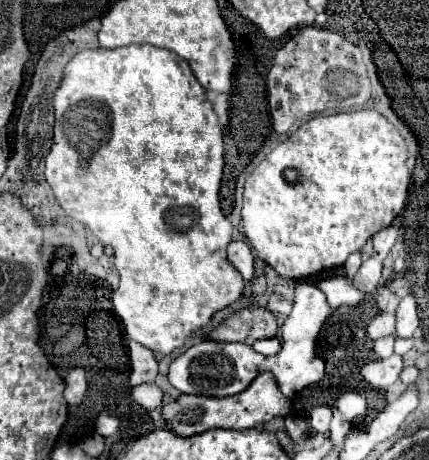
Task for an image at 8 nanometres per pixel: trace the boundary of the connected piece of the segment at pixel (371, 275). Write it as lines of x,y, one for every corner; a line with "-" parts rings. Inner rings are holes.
374,255
370,259
366,259
360,267
360,271
356,273
356,287
360,291
376,291
378,283
380,283
380,277
382,277
382,257
380,255
-
372,285
376,285
372,289

